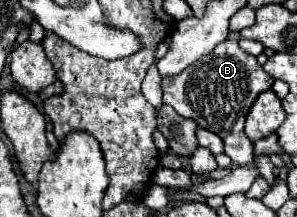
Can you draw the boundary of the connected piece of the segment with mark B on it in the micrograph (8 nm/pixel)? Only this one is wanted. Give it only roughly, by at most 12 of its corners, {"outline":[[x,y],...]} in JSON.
{"outline":[[226,39],[162,79],[162,103],[254,161],[244,121],[274,79]]}

